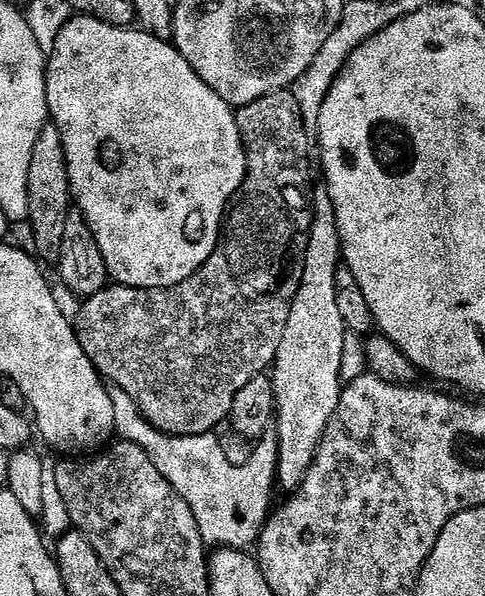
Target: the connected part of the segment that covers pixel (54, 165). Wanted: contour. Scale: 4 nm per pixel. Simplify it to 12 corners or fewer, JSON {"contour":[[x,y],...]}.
{"contour":[[47,123],[28,173],[35,254],[56,263],[72,210],[63,138]]}

